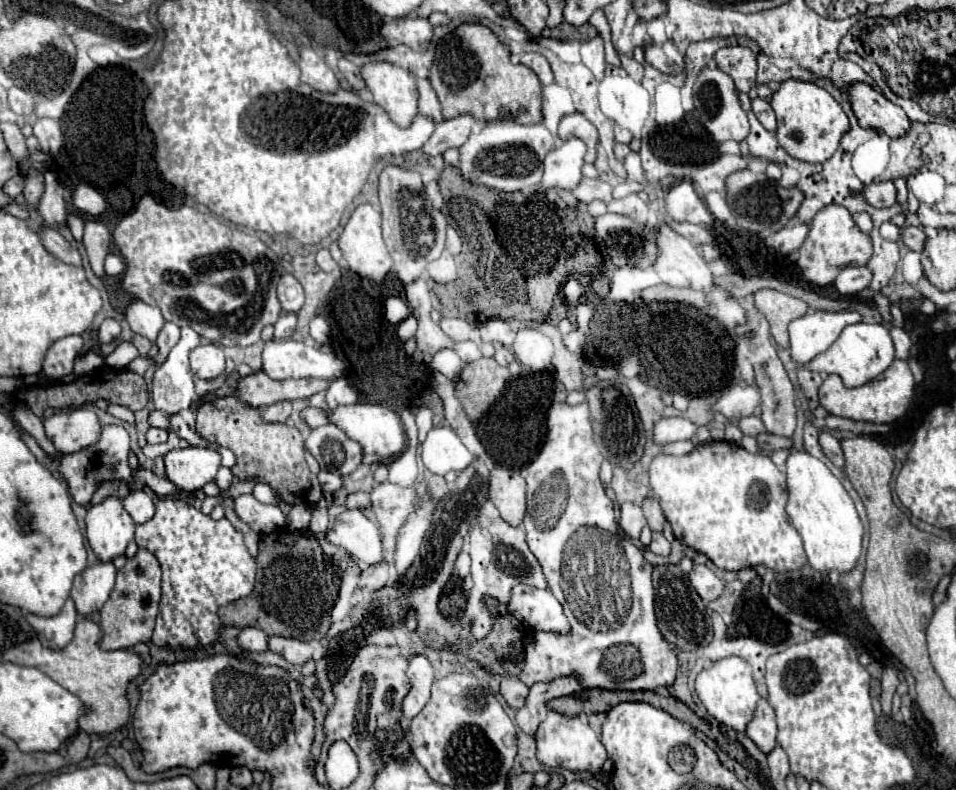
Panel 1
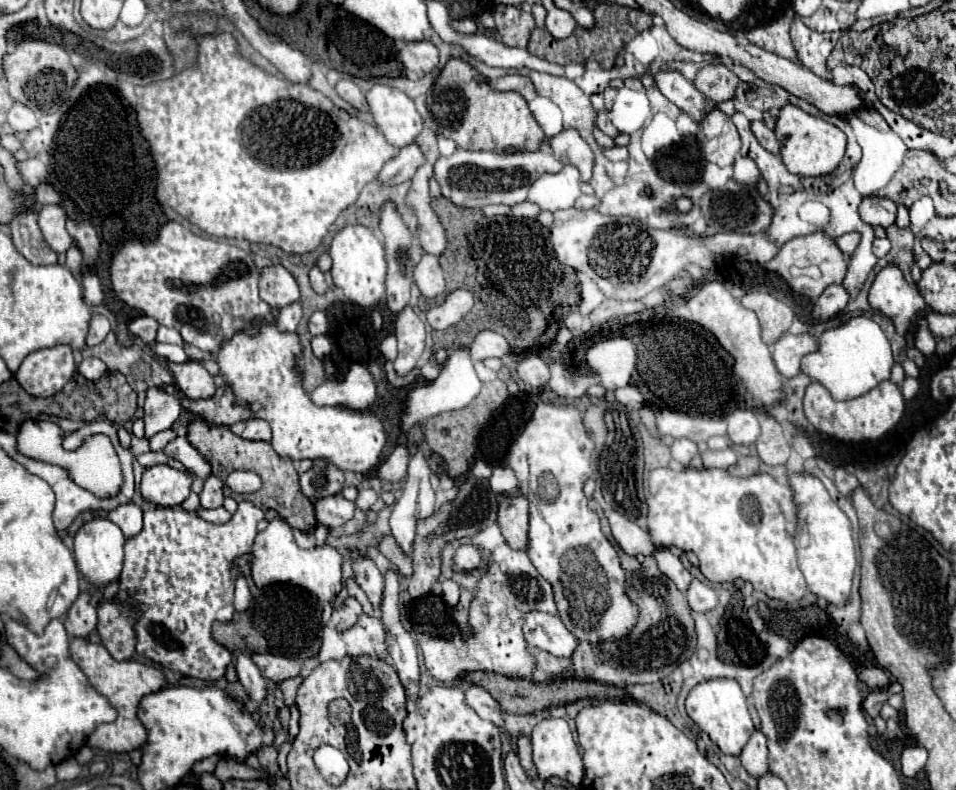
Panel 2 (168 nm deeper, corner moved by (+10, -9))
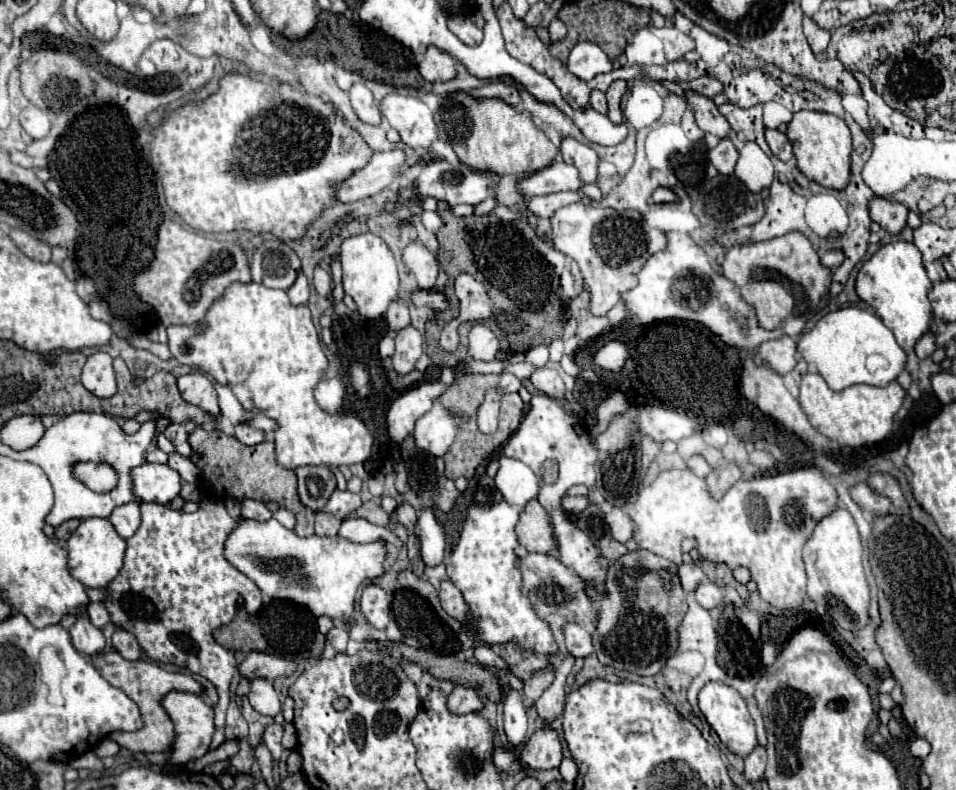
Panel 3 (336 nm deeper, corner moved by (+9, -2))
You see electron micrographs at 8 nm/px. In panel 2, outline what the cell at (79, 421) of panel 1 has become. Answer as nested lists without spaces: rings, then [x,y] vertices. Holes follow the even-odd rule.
[[[53,421],[23,423],[17,433],[19,451],[31,459],[45,463],[67,463],[67,451],[63,449],[63,429]]]

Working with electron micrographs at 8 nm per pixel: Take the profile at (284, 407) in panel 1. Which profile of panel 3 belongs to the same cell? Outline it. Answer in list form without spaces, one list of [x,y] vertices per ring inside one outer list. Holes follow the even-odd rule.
[[[238,424],[234,436],[236,436],[242,444],[246,444],[246,446],[256,446],[256,444],[260,444],[260,442],[266,440],[266,434],[264,434],[262,430],[252,428],[250,424]]]

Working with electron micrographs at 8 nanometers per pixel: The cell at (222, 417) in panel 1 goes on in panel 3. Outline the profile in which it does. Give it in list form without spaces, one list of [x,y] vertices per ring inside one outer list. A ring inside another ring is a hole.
[[[196,428],[188,444],[192,446],[190,460],[198,466],[202,474],[202,484],[210,488],[220,500],[236,498],[236,500],[260,500],[260,502],[276,502],[278,506],[290,510],[296,516],[294,532],[298,536],[312,536],[314,534],[314,516],[310,508],[300,504],[300,498],[296,494],[296,474],[292,470],[280,468],[274,454],[274,442],[266,440],[258,446],[244,446],[234,436],[226,436],[220,430],[204,430]]]

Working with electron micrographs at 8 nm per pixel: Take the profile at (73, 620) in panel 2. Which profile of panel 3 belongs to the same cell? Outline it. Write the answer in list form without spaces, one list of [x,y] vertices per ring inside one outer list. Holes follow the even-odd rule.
[[[80,616],[78,622],[74,622],[74,626],[70,628],[70,636],[72,636],[74,648],[86,656],[96,656],[106,646],[104,634],[92,626],[88,616]]]

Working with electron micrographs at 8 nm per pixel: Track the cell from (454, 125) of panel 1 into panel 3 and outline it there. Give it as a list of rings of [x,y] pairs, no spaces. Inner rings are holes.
[[[400,148],[392,152],[374,154],[364,168],[354,170],[336,188],[334,192],[336,202],[354,202],[378,194],[402,174],[402,168],[404,168],[404,152]]]

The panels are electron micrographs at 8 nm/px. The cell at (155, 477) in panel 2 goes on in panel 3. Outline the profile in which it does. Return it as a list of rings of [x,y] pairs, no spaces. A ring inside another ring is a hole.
[[[148,464],[134,468],[132,492],[138,502],[156,502],[168,504],[180,494],[180,474],[164,464]]]

